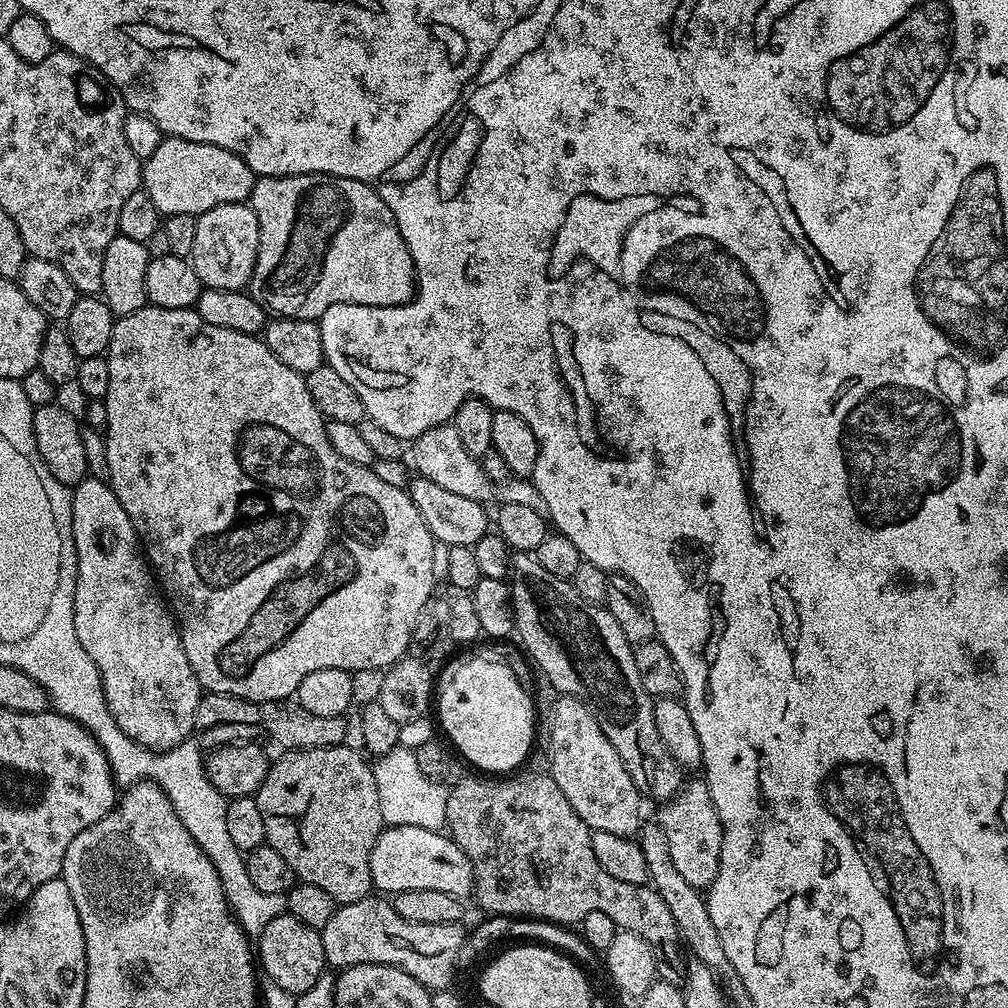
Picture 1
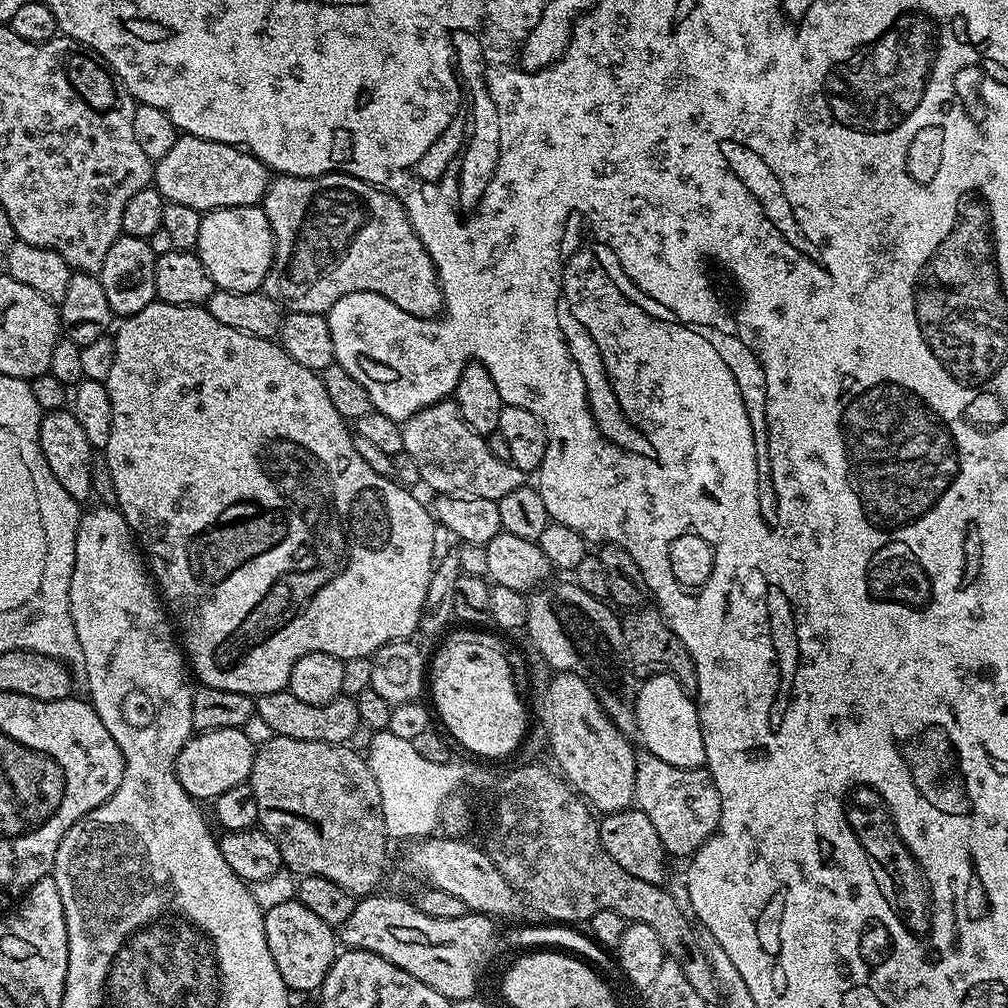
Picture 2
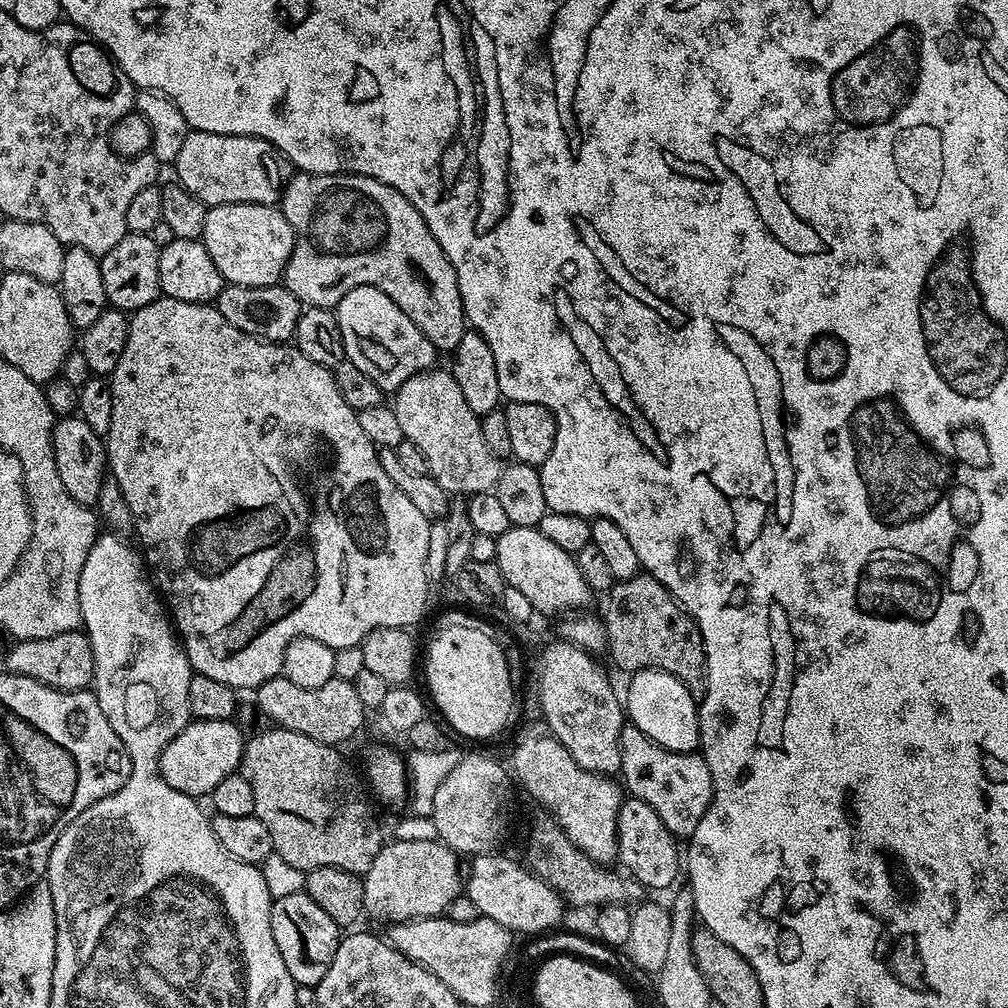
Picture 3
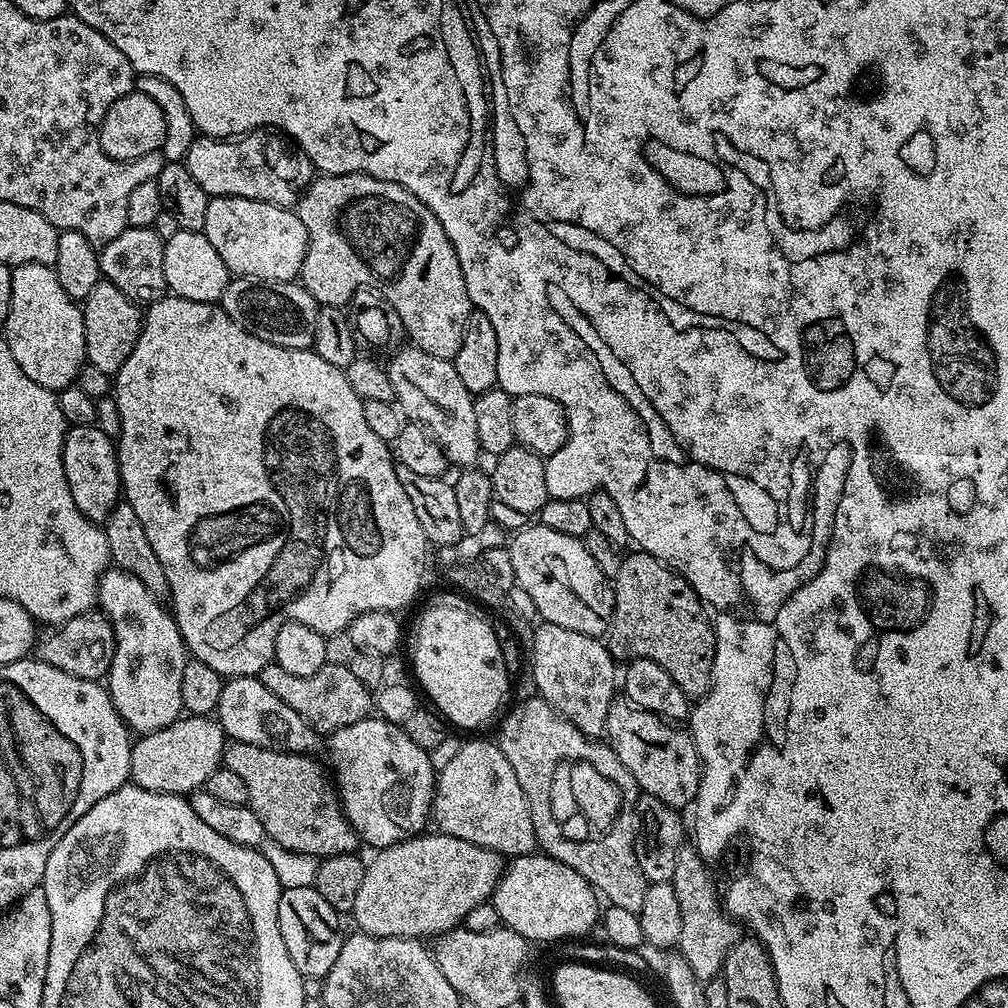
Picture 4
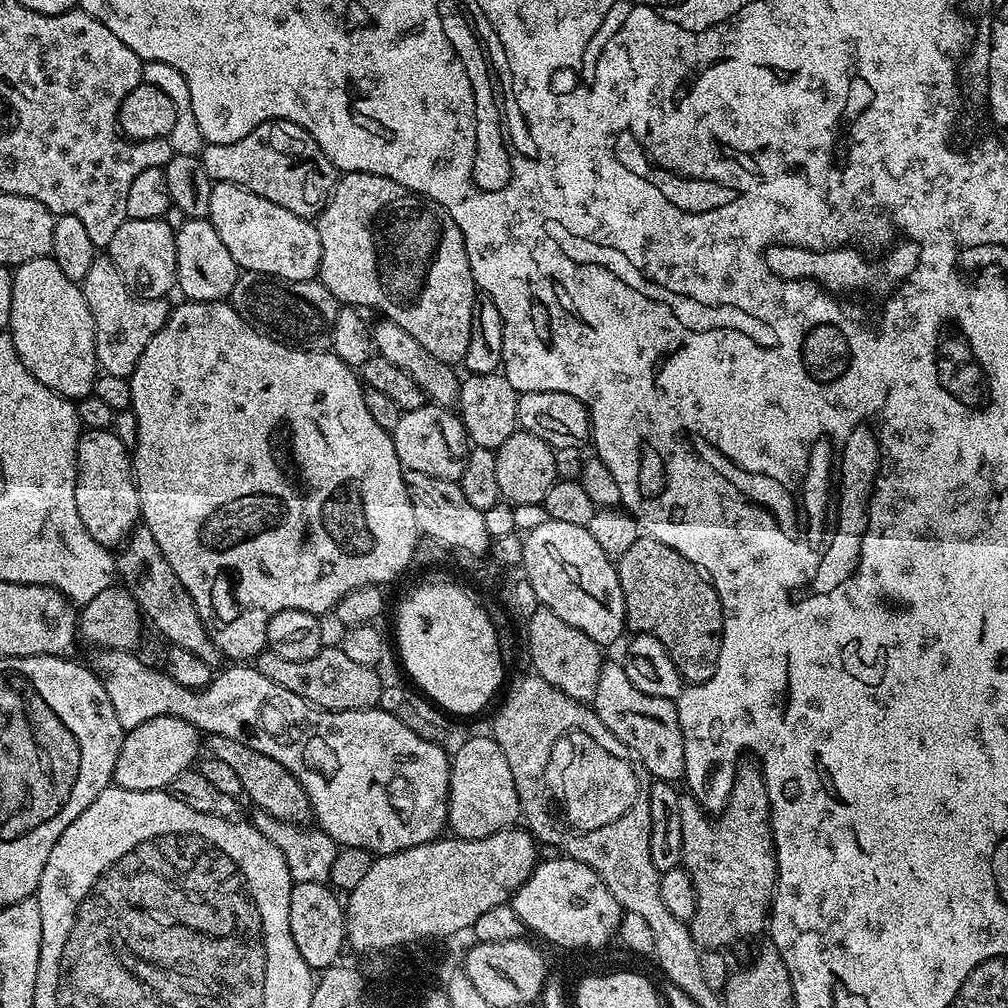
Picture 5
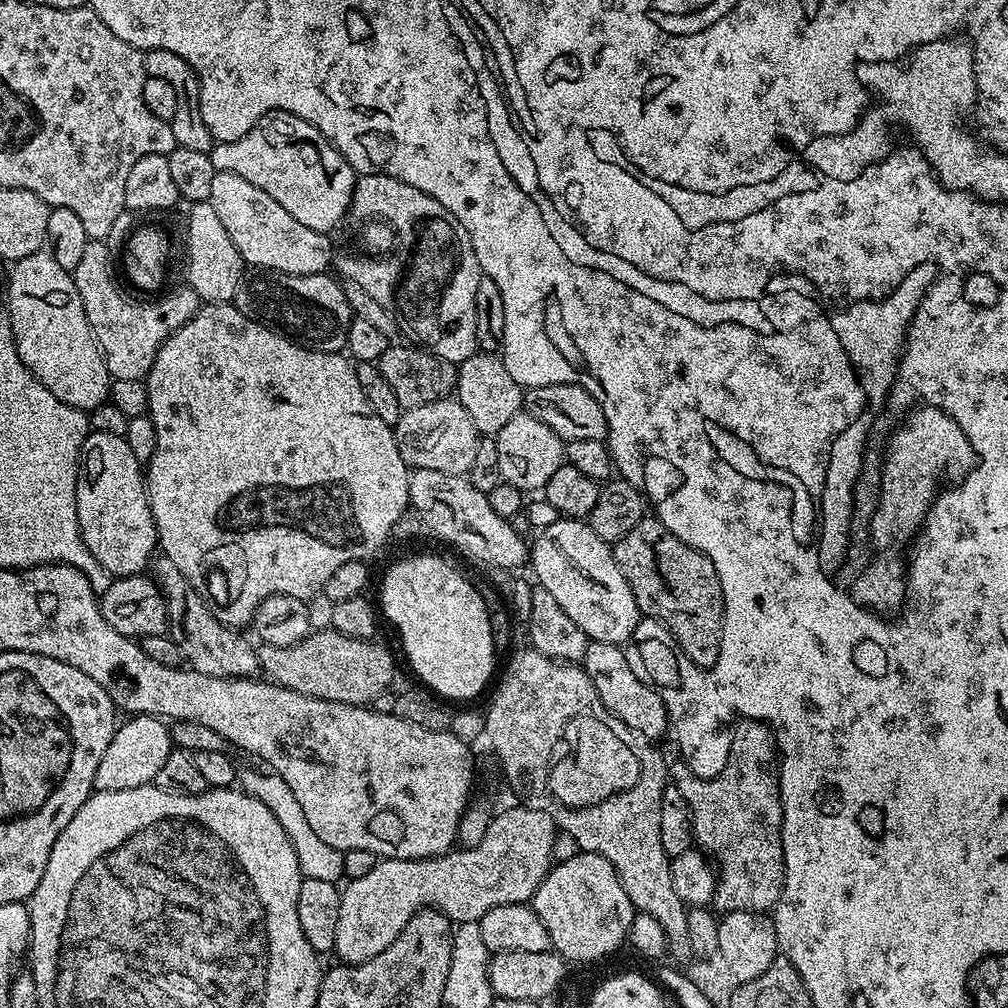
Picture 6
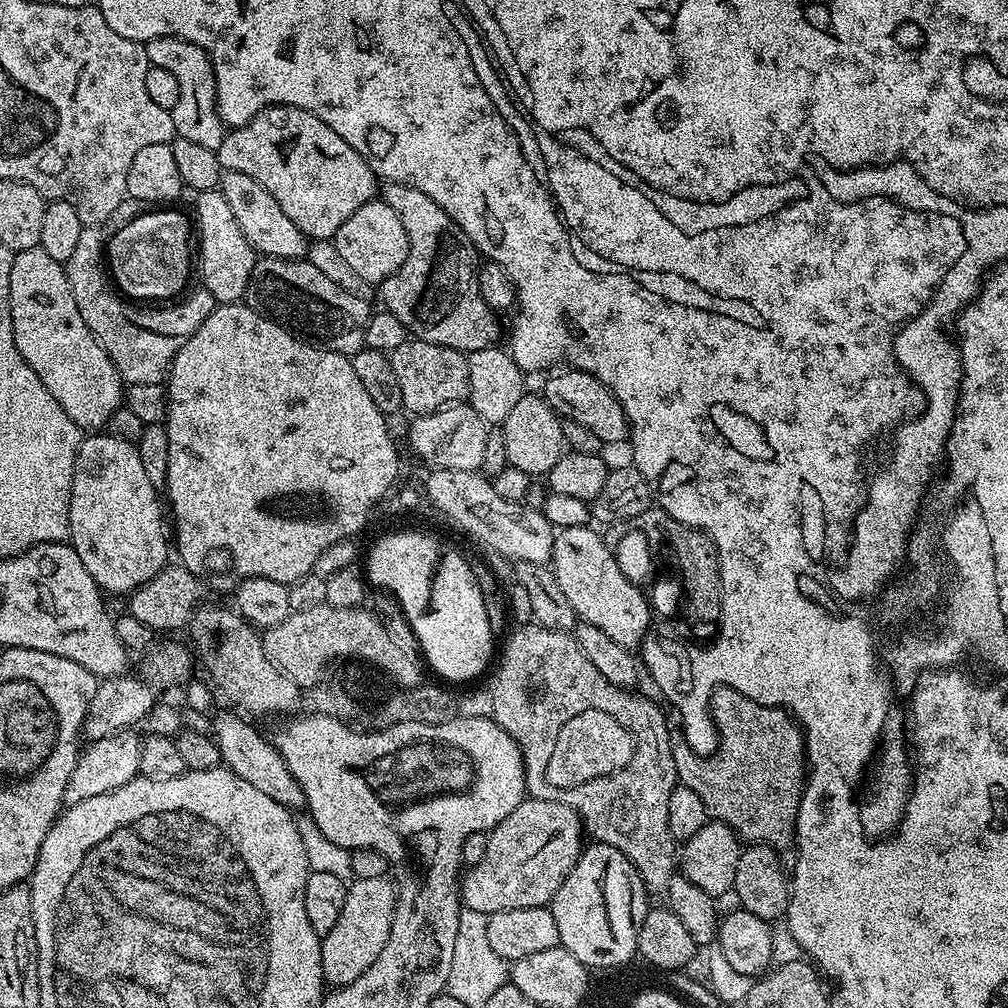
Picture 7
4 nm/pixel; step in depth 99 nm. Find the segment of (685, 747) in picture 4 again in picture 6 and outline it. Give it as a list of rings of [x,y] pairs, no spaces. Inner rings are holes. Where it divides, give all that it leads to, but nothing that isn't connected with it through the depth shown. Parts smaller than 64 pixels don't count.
[[[597,640],[589,642],[582,667],[590,682],[594,682],[594,690],[598,690],[598,698],[602,698],[606,710],[610,710],[610,714],[614,714],[622,722],[626,722],[626,726],[631,732],[636,733],[637,737],[656,742],[663,732],[669,731],[668,705],[664,704],[658,693],[630,670],[627,654],[621,645]]]

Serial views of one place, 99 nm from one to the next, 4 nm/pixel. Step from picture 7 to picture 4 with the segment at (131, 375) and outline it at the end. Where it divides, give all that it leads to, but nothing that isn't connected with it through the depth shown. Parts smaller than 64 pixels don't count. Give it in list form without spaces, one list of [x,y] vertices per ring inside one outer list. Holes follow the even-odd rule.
[[[101,278],[90,290],[90,294],[82,302],[84,313],[84,333],[86,334],[87,363],[98,366],[106,375],[115,377],[116,371],[130,358],[130,350],[134,350],[134,342],[138,342],[142,323],[142,308],[136,301],[126,298],[118,286]]]

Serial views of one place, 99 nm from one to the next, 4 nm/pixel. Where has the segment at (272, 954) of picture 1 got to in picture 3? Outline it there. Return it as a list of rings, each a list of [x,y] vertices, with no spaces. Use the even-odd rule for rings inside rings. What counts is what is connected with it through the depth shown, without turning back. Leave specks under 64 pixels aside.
[[[305,891],[289,894],[273,899],[270,910],[270,930],[274,934],[274,942],[278,946],[278,954],[282,954],[282,962],[286,962],[286,970],[290,970],[290,978],[298,985],[304,984],[308,990],[326,978],[326,970],[330,970],[330,962],[334,962],[334,954],[342,939],[339,924],[314,902]]]

